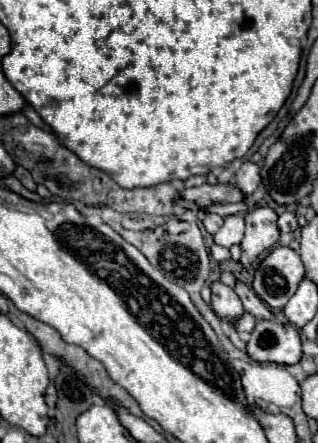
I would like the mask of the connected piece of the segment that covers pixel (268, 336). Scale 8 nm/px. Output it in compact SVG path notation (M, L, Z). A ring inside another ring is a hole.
M260 320L248 342L248 356L254 362L296 364L302 358L300 334L294 326L272 320Z

